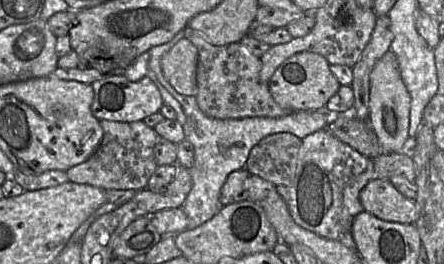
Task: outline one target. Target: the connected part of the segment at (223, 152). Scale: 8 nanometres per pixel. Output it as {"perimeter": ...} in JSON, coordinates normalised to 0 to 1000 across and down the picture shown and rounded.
{"perimeter":[[[414,117],[399,125],[387,152],[336,189],[336,254],[351,280],[367,330],[410,398],[419,436],[412,477],[419,527],[437,553],[437,621],[426,640],[432,708],[408,784],[423,818],[419,867],[437,867],[482,822],[502,784],[495,723],[514,663],[552,636],[565,564],[592,523],[633,500],[655,504],[678,530],[689,515],[736,485],[748,458],[748,432],[736,413],[705,420],[653,420],[628,447],[568,443],[545,451],[484,451],[462,436],[448,409],[437,364],[401,352],[374,299],[363,227],[401,155],[414,144]]]}

